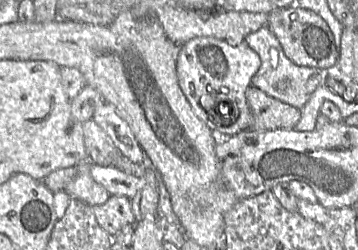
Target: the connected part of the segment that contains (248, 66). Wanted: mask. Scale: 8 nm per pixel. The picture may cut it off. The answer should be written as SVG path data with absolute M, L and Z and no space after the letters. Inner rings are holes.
M198 37L183 45L177 58L176 70L179 86L193 112L207 126L213 121L213 116L217 116L211 108L218 108L221 102L226 102L235 107L237 118L247 120L246 130L249 130L253 124L253 115L245 93L260 66L259 55L245 41L231 45L213 37Z

